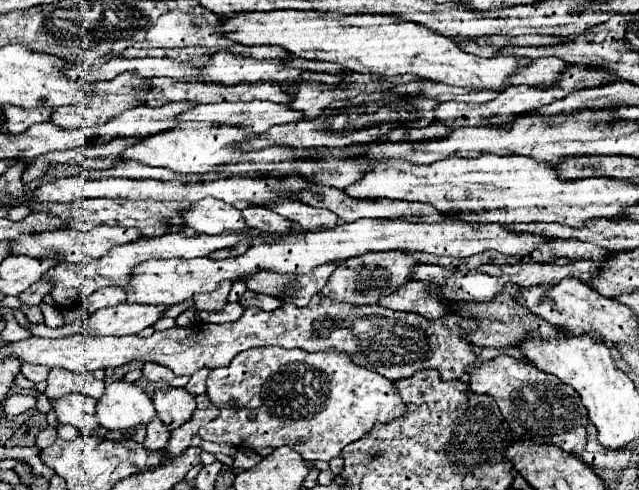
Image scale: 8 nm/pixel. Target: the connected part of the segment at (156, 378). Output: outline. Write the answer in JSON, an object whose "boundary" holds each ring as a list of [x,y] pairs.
{"boundary":[[[154,362],[144,364],[142,378],[146,378],[148,382],[166,382],[168,386],[184,386],[190,380],[190,376],[176,376],[168,368],[164,368],[160,364],[154,364]]]}

